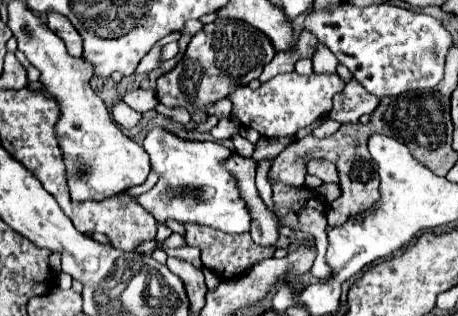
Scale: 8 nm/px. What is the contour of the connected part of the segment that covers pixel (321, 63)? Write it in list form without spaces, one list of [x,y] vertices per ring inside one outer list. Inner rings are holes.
[[[323,44],[317,46],[317,52],[313,56],[313,72],[315,74],[335,74],[337,58],[331,54],[329,48],[323,48]]]

